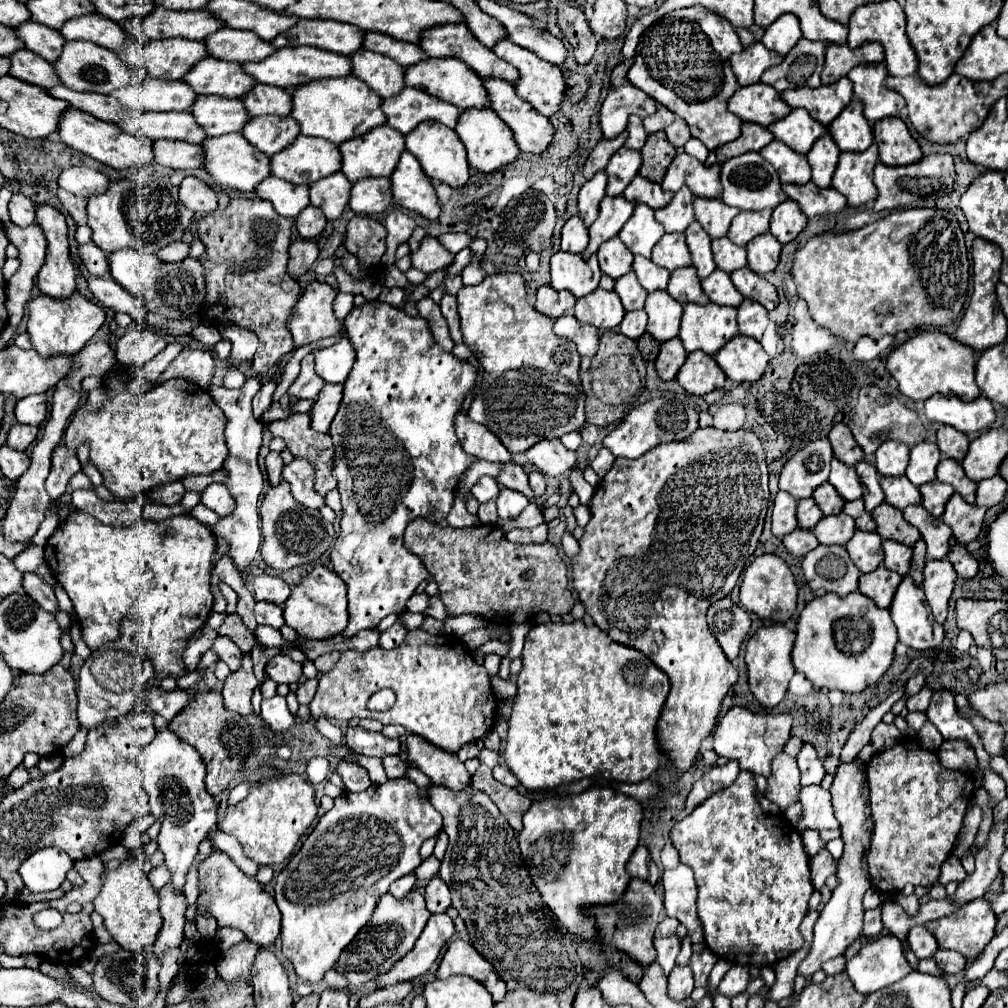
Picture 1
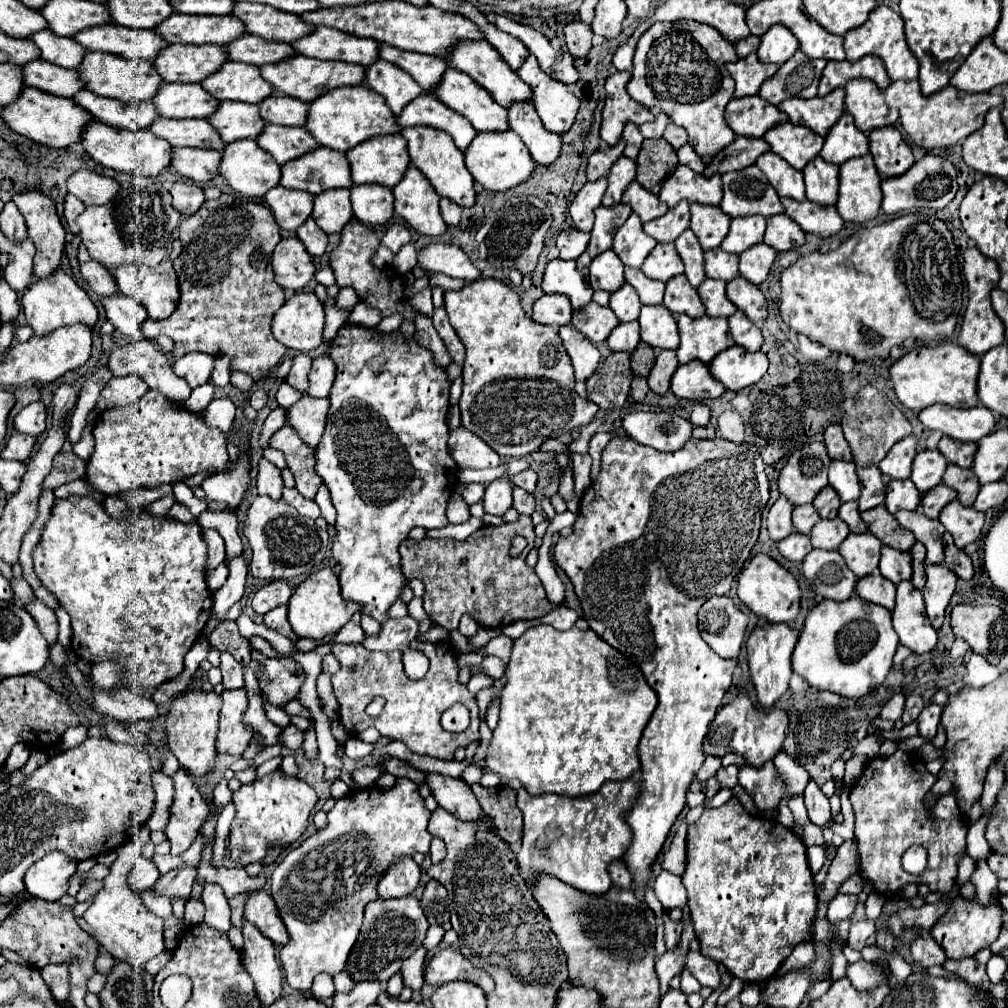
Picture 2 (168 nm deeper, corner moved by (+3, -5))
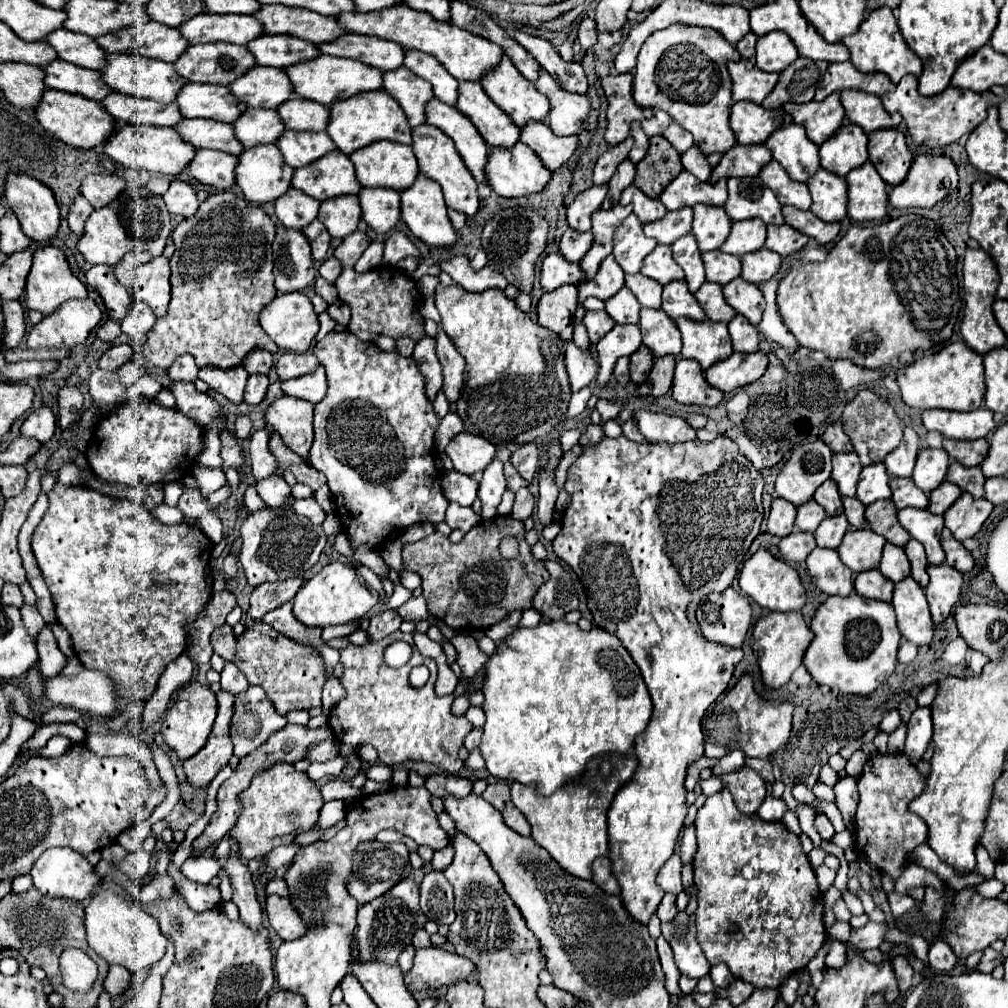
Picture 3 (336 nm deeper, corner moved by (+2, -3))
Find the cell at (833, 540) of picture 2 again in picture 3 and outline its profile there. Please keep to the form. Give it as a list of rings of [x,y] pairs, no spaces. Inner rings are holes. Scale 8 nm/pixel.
[[[836,515],[836,517],[826,517],[820,523],[820,527],[814,531],[814,537],[818,547],[836,549],[842,543],[842,537],[846,531],[848,531],[846,515]]]

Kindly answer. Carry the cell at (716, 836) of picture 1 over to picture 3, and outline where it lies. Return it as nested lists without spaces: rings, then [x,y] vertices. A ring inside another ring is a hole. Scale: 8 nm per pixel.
[[[718,791],[714,793],[712,797],[706,799],[706,803],[698,809],[698,815],[696,815],[696,837],[698,837],[698,851],[694,855],[694,883],[698,885],[700,893],[698,893],[698,909],[696,909],[696,929],[698,929],[698,943],[708,959],[710,965],[718,965],[718,963],[726,963],[732,971],[734,977],[746,981],[746,983],[752,983],[754,987],[770,987],[770,989],[778,989],[792,973],[804,969],[810,959],[818,953],[818,949],[824,945],[826,941],[826,927],[824,927],[824,921],[822,921],[822,911],[824,911],[824,899],[820,895],[820,889],[818,889],[818,881],[816,881],[816,875],[814,875],[814,869],[806,857],[806,853],[802,851],[802,843],[800,843],[800,837],[794,835],[792,831],[786,829],[786,825],[782,821],[764,821],[760,819],[758,815],[744,815],[736,809],[736,803],[730,795],[730,791]],[[730,925],[738,925],[738,931],[736,933],[728,933],[728,927]]]

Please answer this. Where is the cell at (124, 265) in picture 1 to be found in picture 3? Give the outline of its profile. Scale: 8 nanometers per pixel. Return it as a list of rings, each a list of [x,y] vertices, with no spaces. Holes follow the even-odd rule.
[[[156,257],[150,263],[134,271],[132,289],[138,299],[142,299],[156,317],[166,315],[170,303],[170,265],[168,259]]]

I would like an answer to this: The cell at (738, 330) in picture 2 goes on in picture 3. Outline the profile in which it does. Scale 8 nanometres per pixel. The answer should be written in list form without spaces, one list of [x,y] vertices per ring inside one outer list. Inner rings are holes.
[[[736,315],[728,323],[728,331],[730,331],[734,351],[738,351],[738,353],[756,353],[758,351],[760,333],[744,315]]]

